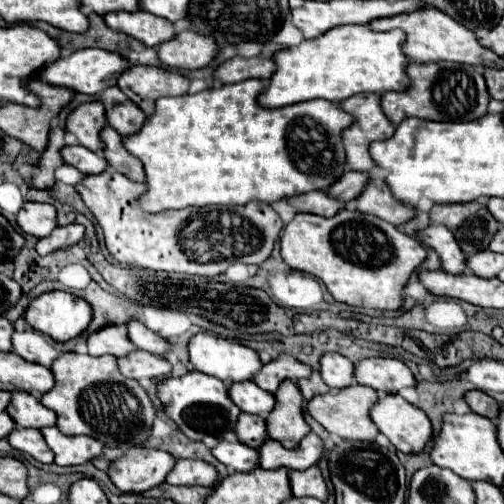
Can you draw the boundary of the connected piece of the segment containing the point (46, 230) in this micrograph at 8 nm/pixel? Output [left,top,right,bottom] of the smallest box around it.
[17,203,57,237]

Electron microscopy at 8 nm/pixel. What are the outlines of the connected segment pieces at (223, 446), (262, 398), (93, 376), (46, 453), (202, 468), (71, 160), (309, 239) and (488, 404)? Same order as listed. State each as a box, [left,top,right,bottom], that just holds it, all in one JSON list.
[[211,441,259,473],[229,381,275,417],[41,353,157,449],[7,427,53,463],[165,459,219,487],[61,145,107,175],[279,209,427,309],[465,391,499,419]]

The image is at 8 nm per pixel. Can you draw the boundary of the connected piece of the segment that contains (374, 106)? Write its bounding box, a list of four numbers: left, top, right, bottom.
[339,93,395,171]

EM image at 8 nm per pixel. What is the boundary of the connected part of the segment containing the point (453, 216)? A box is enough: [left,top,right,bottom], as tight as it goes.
[429,201,499,255]

